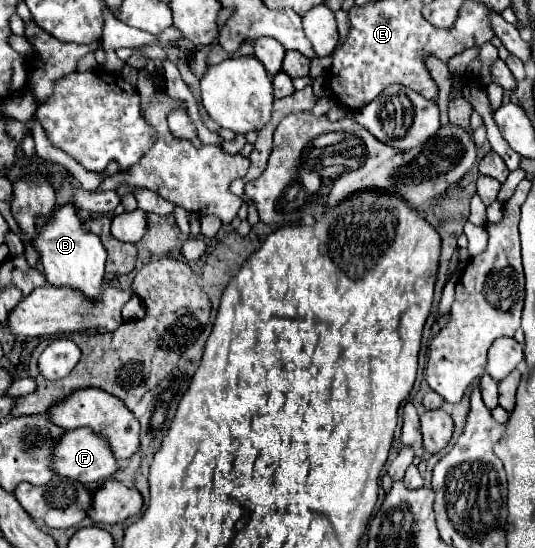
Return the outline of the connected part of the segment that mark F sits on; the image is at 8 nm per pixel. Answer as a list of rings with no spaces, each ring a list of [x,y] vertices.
[[[82,427],[82,429],[66,431],[64,437],[60,437],[60,441],[56,443],[54,453],[52,453],[52,471],[62,477],[70,477],[70,479],[76,479],[76,481],[88,485],[88,483],[106,481],[108,477],[112,477],[118,471],[118,465],[108,447],[108,441],[104,437],[94,435],[88,427]]]

